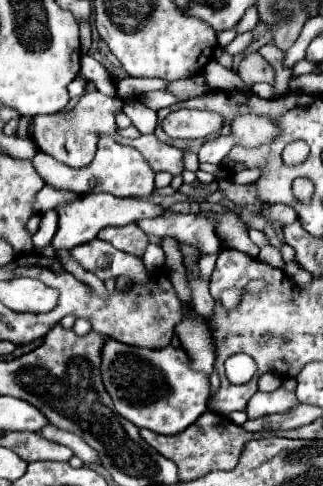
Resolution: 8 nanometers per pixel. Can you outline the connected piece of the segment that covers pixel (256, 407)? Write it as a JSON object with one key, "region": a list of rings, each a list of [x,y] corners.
{"region":[[[279,386],[273,392],[255,392],[253,398],[249,400],[245,412],[249,418],[261,418],[261,416],[269,416],[269,414],[283,414],[293,410],[299,404],[295,392],[285,390],[283,386]]]}

